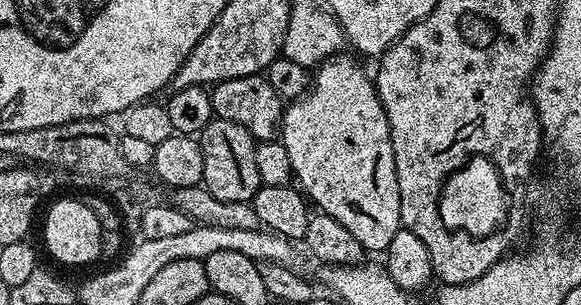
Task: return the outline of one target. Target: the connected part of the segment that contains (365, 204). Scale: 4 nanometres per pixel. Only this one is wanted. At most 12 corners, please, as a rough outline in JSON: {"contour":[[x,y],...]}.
{"contour":[[331,56],[282,113],[297,186],[367,252],[403,230],[374,80]]}

